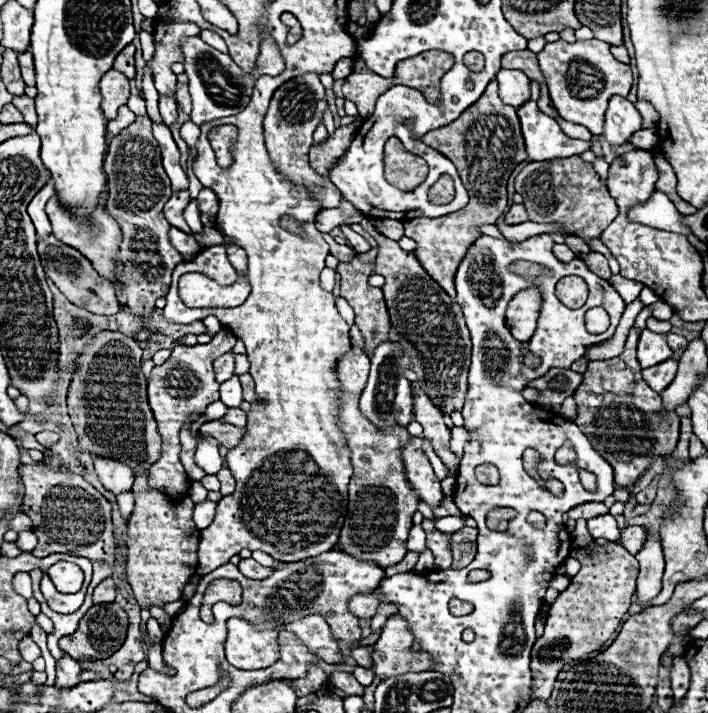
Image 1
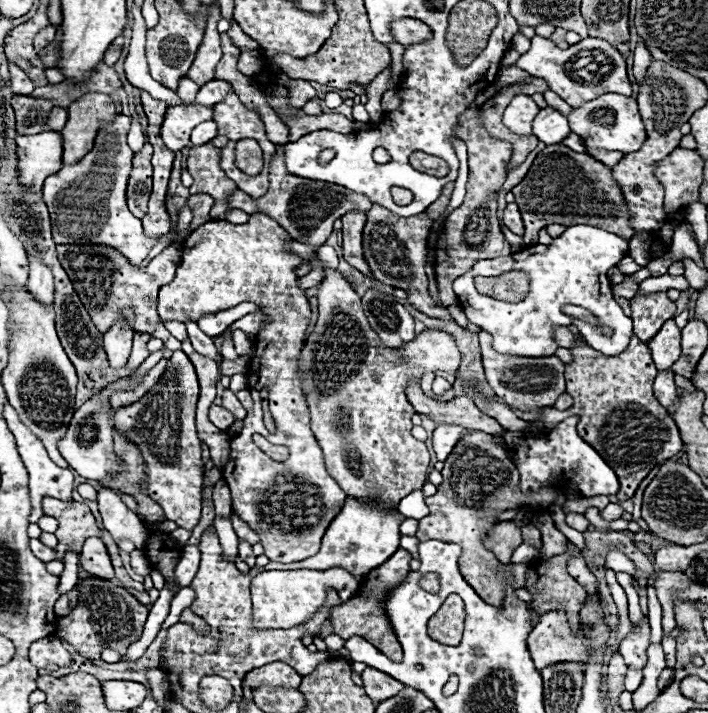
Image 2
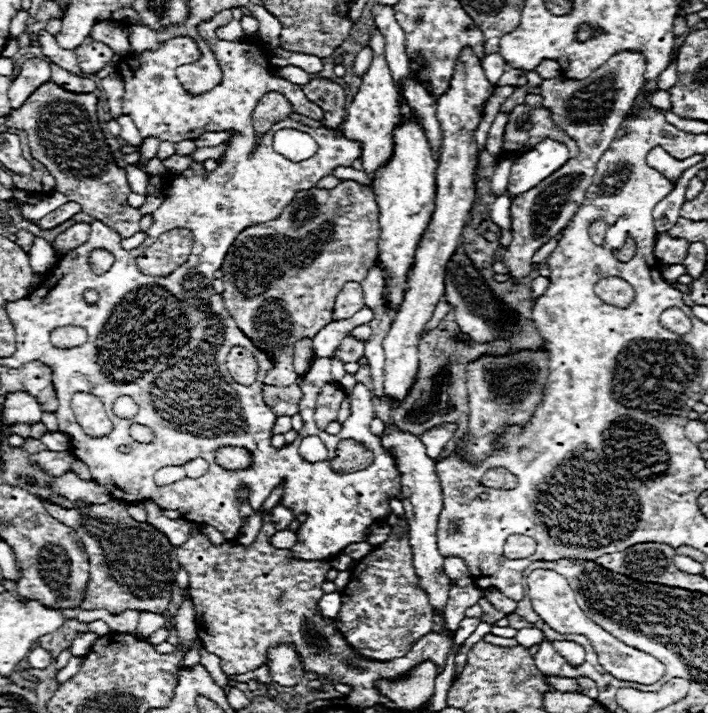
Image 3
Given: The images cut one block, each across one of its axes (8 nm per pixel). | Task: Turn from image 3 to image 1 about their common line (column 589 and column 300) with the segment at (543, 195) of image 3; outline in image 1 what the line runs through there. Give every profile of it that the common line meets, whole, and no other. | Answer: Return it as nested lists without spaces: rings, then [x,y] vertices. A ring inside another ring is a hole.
[[[306,74],[294,80],[288,80],[288,84],[282,84],[282,88],[274,92],[268,114],[264,118],[264,140],[266,140],[268,154],[274,162],[274,168],[282,176],[286,176],[292,184],[306,188],[308,194],[320,204],[320,210],[338,208],[342,204],[340,192],[330,182],[330,178],[318,174],[308,164],[308,150],[312,146],[312,134],[316,126],[322,122],[324,108],[326,108],[324,86],[320,84],[318,74]]]

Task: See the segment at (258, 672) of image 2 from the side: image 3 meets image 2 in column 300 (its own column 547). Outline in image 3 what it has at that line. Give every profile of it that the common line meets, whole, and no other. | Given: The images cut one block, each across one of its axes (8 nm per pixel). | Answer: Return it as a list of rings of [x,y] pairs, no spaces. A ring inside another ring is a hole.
[[[546,676],[546,680],[554,686],[554,688],[558,688],[558,690],[562,690],[562,692],[568,692],[568,690],[576,690],[576,692],[580,692],[580,688],[578,688],[578,684],[576,684],[576,680],[572,680],[572,678],[558,678],[558,676]]]

